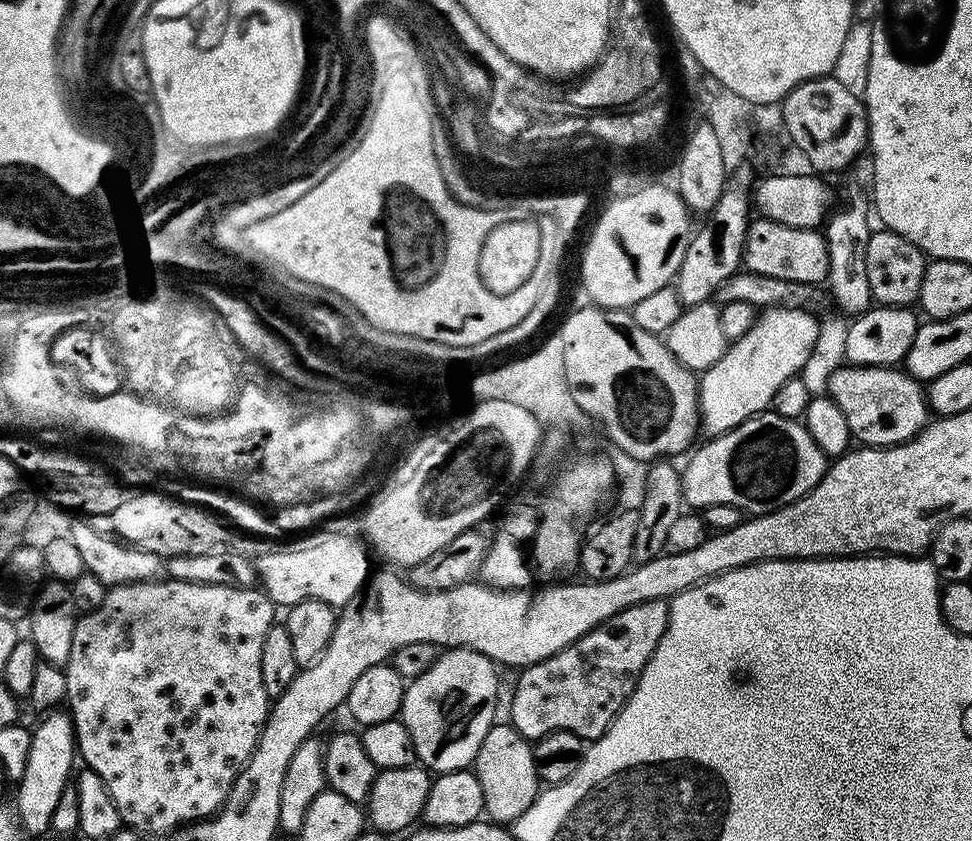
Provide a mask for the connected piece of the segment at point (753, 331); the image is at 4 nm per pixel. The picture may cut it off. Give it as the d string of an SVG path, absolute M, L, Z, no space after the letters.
M765 307L753 319L750 330L746 330L746 334L742 334L742 338L731 341L728 349L722 354L722 358L718 358L718 362L714 362L714 366L710 366L702 373L698 380L698 387L700 390L700 418L705 429L709 428L709 433L719 434L721 432L729 432L731 428L737 428L744 420L748 420L752 416L757 416L762 411L765 411L771 405L774 394L778 394L778 386L782 386L782 382L786 382L790 377L800 374L803 370L804 363L808 360L811 351L816 344L816 338L819 334L820 324L811 316L807 307L786 308L786 307Z

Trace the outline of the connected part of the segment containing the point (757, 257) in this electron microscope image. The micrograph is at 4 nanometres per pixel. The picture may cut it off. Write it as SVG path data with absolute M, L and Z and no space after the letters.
M756 218L748 226L742 264L747 271L755 275L818 286L827 281L829 274L828 244L823 235L815 229L795 229L794 226Z

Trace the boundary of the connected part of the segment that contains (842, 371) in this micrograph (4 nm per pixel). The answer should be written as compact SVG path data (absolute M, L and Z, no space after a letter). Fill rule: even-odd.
M841 366L829 378L826 392L834 402L838 402L838 410L846 414L853 437L864 446L886 448L890 444L905 444L914 439L930 420L930 409L921 381L892 366Z

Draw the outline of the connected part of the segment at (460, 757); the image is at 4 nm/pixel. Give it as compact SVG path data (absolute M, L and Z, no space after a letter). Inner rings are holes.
M449 648L437 655L434 666L430 666L426 674L407 681L403 711L406 713L417 761L423 767L436 774L457 772L459 768L468 768L475 761L478 746L482 746L482 738L486 738L497 719L496 695L500 692L500 680L496 677L496 671L497 665L481 652L475 652L472 648Z

